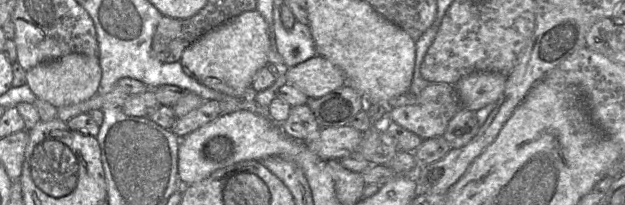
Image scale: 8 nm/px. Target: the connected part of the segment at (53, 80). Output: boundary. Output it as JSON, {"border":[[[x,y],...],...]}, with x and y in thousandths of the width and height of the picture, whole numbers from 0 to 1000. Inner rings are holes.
{"border":[[[110,263],[91,293],[62,312],[42,356],[42,410],[54,463],[94,527],[144,483],[157,454],[163,337],[157,273]]]}

